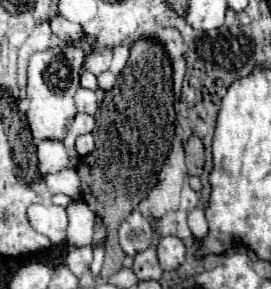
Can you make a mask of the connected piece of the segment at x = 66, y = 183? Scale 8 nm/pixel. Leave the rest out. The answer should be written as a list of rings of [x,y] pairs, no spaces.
[[[72,167],[60,169],[58,173],[48,173],[42,179],[44,179],[46,187],[50,189],[50,193],[64,193],[72,199],[78,199],[82,195],[80,177],[78,177],[76,169],[72,169]]]

